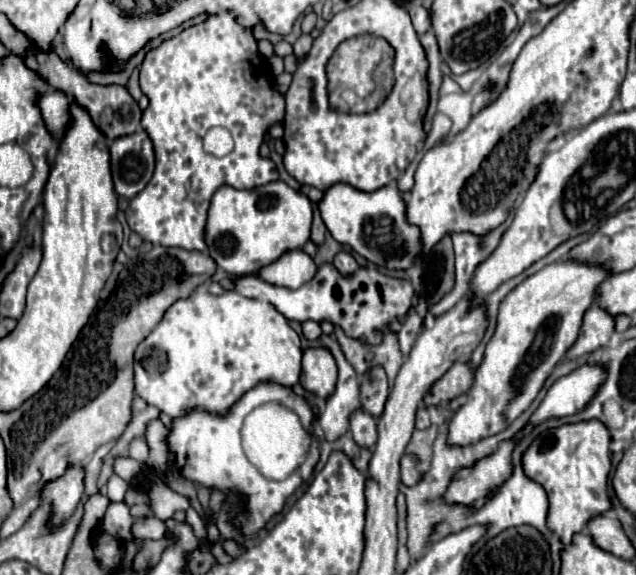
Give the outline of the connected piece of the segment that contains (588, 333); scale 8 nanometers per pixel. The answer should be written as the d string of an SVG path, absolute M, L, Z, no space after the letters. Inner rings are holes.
M593 305L583 317L579 339L567 351L567 359L577 359L593 351L599 351L609 343L613 333L615 333L615 317L609 315L605 309L601 309L599 305Z

